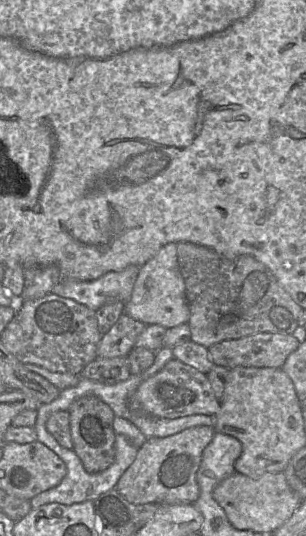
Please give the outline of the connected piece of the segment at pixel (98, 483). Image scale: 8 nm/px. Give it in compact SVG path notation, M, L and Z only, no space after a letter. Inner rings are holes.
M54 409L46 411L37 411L36 422L34 429L37 434L37 440L51 449L55 454L57 454L65 463L67 467L67 473L63 480L55 487L48 489L40 494L36 495L30 500L32 509L38 508L41 505L48 503L61 503L63 505L73 505L75 503L82 503L84 501L94 501L101 494L115 489L120 477L127 470L127 468L134 461L138 449L134 447L128 439L123 436L116 434L115 443L116 443L116 454L115 460L106 470L99 473L88 473L77 456L73 449L67 449L61 446L57 440L48 432L46 429L46 422L50 415L52 415Z

